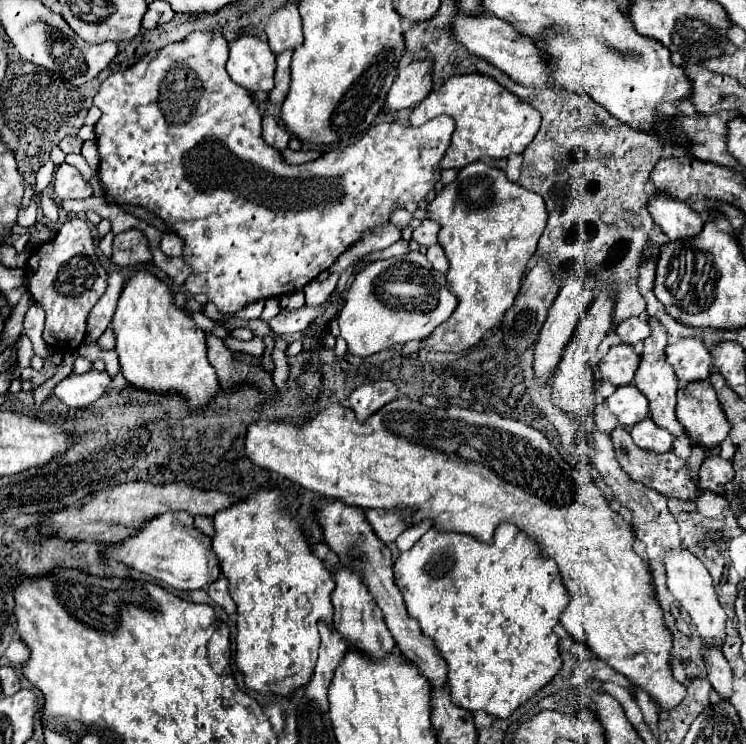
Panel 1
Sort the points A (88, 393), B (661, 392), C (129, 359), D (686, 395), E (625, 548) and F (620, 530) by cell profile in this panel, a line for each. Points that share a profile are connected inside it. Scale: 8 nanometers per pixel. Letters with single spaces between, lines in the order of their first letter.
A
B
C
D
E F

